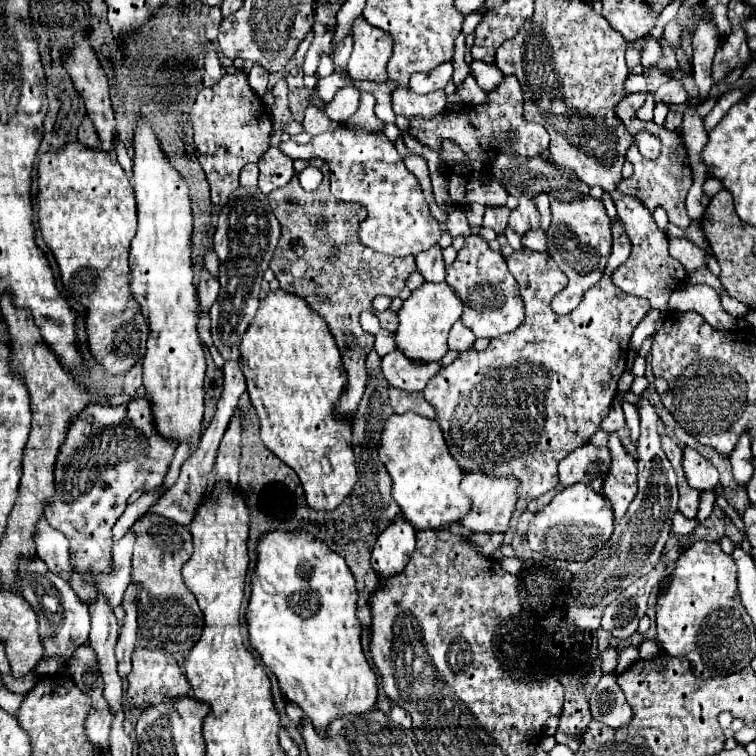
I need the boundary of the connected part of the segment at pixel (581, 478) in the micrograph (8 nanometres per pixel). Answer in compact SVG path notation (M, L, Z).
M586 442L558 464L560 484L572 486L584 482L594 490L602 490L602 480L606 480L606 472L610 470L610 460L612 456L606 446L600 448Z

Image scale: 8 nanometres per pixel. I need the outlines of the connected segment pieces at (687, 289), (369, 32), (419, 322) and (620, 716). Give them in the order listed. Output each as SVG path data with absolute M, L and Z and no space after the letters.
M688 284L676 292L672 292L670 296L670 310L694 310L700 316L704 316L704 320L718 328L718 330L734 330L736 328L736 318L732 318L730 314L724 312L722 304L720 304L720 294L704 284Z
M362 16L352 28L354 50L348 60L348 74L358 80L386 80L386 62L390 60L392 40L380 28L370 26Z
M424 282L420 288L416 288L398 310L400 326L396 330L396 348L404 352L410 360L422 360L422 362L438 362L448 352L448 332L452 324L462 314L462 300L458 300L458 294L454 288L448 288L446 282L432 284Z
M618 672L604 674L590 694L592 718L600 720L612 728L624 728L632 720L632 708L628 706L624 692L616 684Z

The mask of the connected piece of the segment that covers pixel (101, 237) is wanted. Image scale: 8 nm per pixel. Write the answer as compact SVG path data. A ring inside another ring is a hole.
M76 140L40 156L38 188L38 224L42 238L56 256L64 288L76 302L88 308L88 346L108 374L124 374L142 360L148 340L148 328L138 300L130 296L128 250L136 232L136 202L130 178L112 152L100 150L99 146L88 148Z

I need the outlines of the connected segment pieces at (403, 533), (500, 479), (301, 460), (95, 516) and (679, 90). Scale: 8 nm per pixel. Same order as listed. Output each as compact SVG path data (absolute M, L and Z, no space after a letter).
M398 514L386 530L378 536L372 552L372 568L376 570L380 580L394 576L394 572L402 572L412 556L412 548L416 544L416 530Z
M466 472L462 490L472 498L472 510L460 520L472 532L506 532L518 502L518 480L514 476L490 476L486 472Z
M284 290L270 292L260 300L260 308L246 330L246 336L242 336L240 356L250 402L260 416L262 442L298 474L306 502L312 510L336 510L354 490L358 470L352 450L352 424L334 416L334 404L338 404L338 396L342 388L346 388L346 372L328 326L306 308L302 298Z
M136 398L126 406L90 404L78 416L74 416L74 420L70 420L66 440L62 442L58 454L58 464L54 466L56 492L50 496L50 500L46 500L46 520L70 540L70 560L74 560L76 572L84 572L90 578L98 574L112 574L112 528L122 516L126 500L136 490L148 494L164 484L176 446L176 442L164 438L154 428L150 400L146 398Z
M674 78L668 80L666 84L662 84L654 96L656 96L656 100L662 100L666 104L686 104L686 100L688 100L684 84Z

